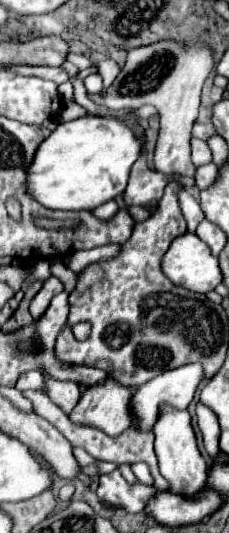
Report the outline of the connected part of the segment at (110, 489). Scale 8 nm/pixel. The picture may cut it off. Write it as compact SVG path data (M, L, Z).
M112 471L108 475L100 475L100 485L98 485L98 499L106 501L114 507L120 507L128 513L140 513L148 501L150 495L154 495L156 489L150 485L142 483L128 483L120 471Z

